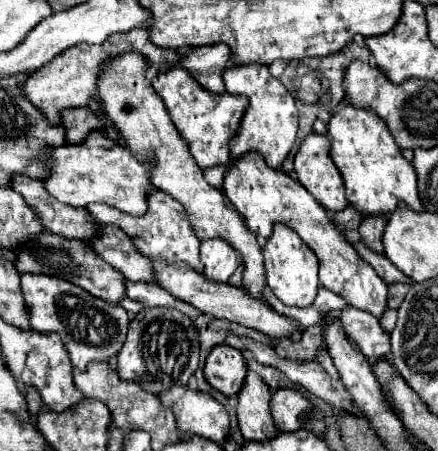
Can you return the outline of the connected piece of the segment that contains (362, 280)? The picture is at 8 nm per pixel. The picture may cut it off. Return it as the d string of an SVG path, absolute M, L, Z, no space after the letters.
M245 153L245 157L235 159L225 171L223 193L231 205L245 217L247 227L259 237L271 237L273 223L283 223L291 227L307 247L319 259L319 283L337 295L341 295L351 307L363 309L381 317L387 307L387 283L375 273L375 269L365 263L357 251L347 243L343 233L327 219L327 211L313 201L313 195L291 175L281 169L273 169L265 163L259 153Z

